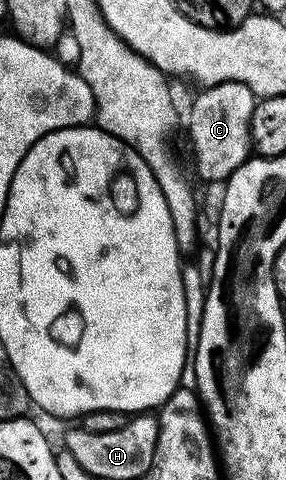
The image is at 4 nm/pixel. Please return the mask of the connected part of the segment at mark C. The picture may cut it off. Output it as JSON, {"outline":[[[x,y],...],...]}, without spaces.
{"outline":[[[222,82],[198,92],[187,114],[187,134],[191,137],[195,170],[205,181],[223,184],[252,153],[251,117],[257,96],[243,82]]]}

